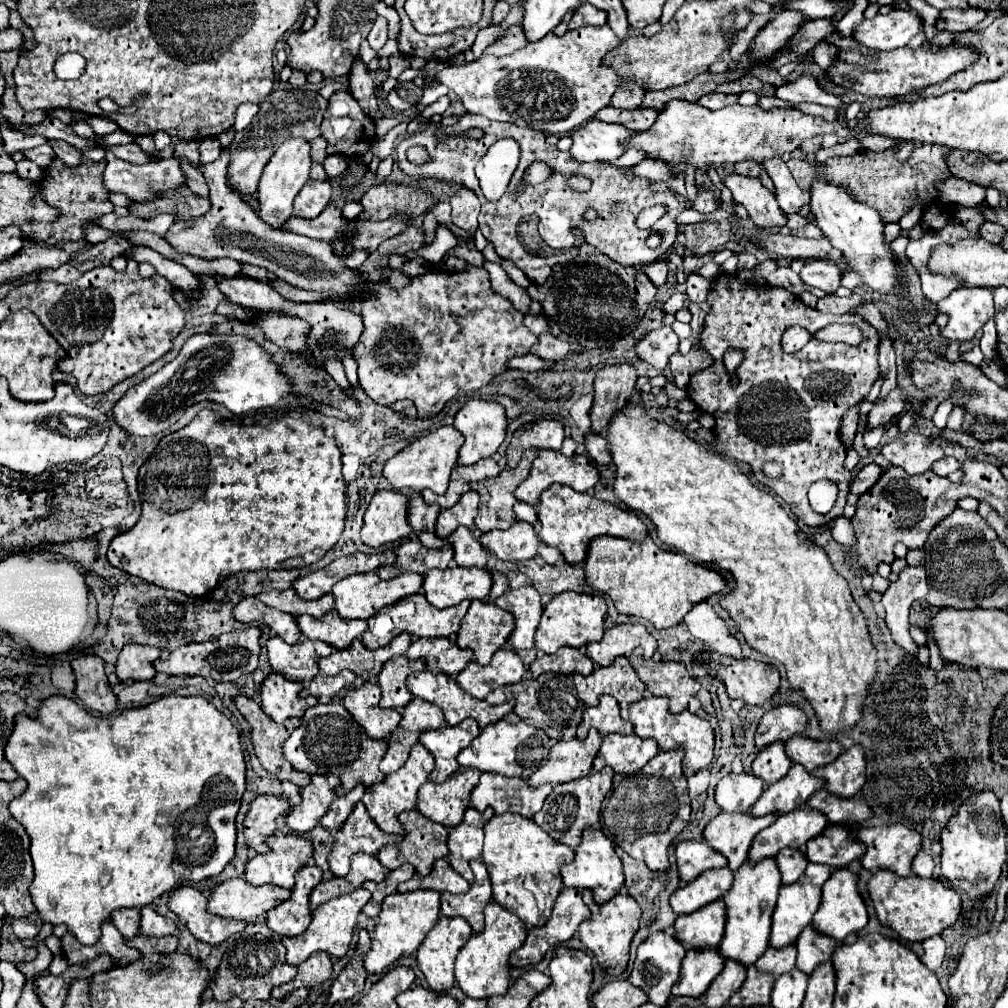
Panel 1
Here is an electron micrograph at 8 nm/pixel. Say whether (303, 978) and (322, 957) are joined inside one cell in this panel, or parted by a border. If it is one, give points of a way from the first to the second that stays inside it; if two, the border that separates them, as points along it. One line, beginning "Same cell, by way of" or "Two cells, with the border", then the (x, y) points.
Same cell, by way of (324, 968)

